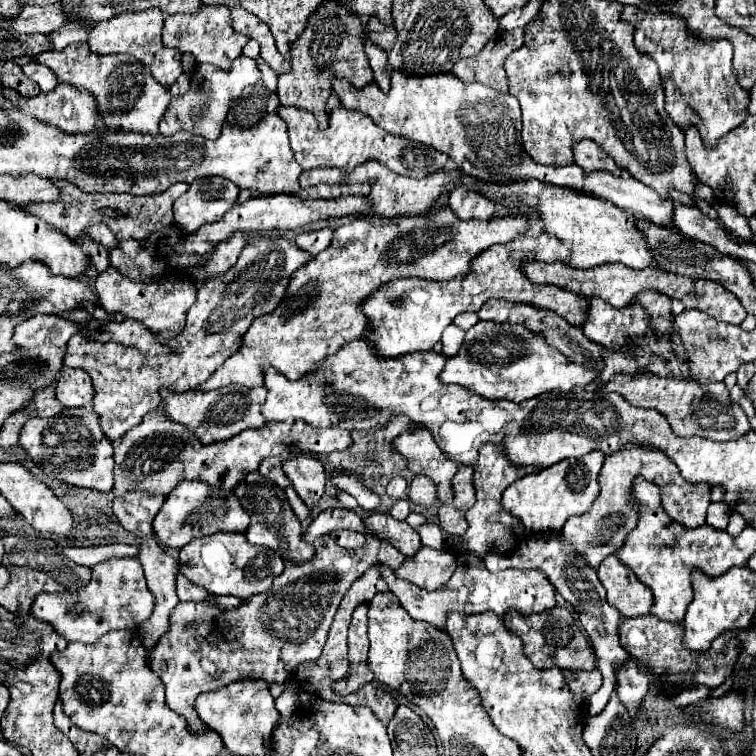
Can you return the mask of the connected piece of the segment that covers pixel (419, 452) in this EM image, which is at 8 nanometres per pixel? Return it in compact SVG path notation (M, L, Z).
M426 428L406 430L406 434L394 438L394 450L406 458L408 470L414 476L424 474L436 484L436 496L440 504L452 502L454 494L450 480L458 470L458 464L446 458Z

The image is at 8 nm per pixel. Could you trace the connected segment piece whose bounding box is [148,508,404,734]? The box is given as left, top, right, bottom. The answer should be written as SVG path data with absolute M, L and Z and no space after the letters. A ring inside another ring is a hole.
M326 508L302 534L302 538L314 546L314 558L302 566L288 562L284 572L274 578L270 590L252 596L236 610L220 610L208 602L180 602L172 610L172 628L148 654L148 666L166 686L166 704L186 718L192 734L200 734L200 730L206 728L194 710L198 694L220 690L238 680L258 678L272 686L294 678L294 670L300 662L320 658L340 604L338 600L350 590L352 582L370 566L386 564L396 570L404 562L404 556L388 542L380 542L366 532L362 516L354 510ZM334 530L362 532L366 546L360 550L340 548L330 538Z

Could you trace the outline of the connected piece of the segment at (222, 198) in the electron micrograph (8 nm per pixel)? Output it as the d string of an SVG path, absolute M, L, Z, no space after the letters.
M226 178L194 180L186 194L174 202L174 220L180 230L194 232L202 224L218 222L236 204L238 186Z

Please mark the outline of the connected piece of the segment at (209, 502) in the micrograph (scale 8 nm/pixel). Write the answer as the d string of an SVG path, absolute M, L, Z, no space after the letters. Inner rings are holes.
M182 482L182 484L178 484L166 496L162 510L158 512L158 516L152 522L156 538L174 550L180 550L195 538L202 538L208 534L246 532L248 524L250 524L250 518L234 494L214 496L214 492L204 482Z

